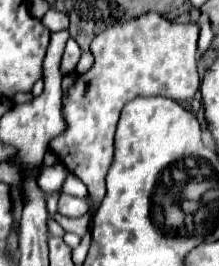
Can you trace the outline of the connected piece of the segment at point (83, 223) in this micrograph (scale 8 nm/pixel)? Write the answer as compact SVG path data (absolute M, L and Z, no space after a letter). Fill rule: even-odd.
M56 213L54 219L63 227L66 232L76 232L80 237L84 236L87 232L89 232L89 228L91 228L92 217L87 215L70 219L65 216L62 216L59 213Z

